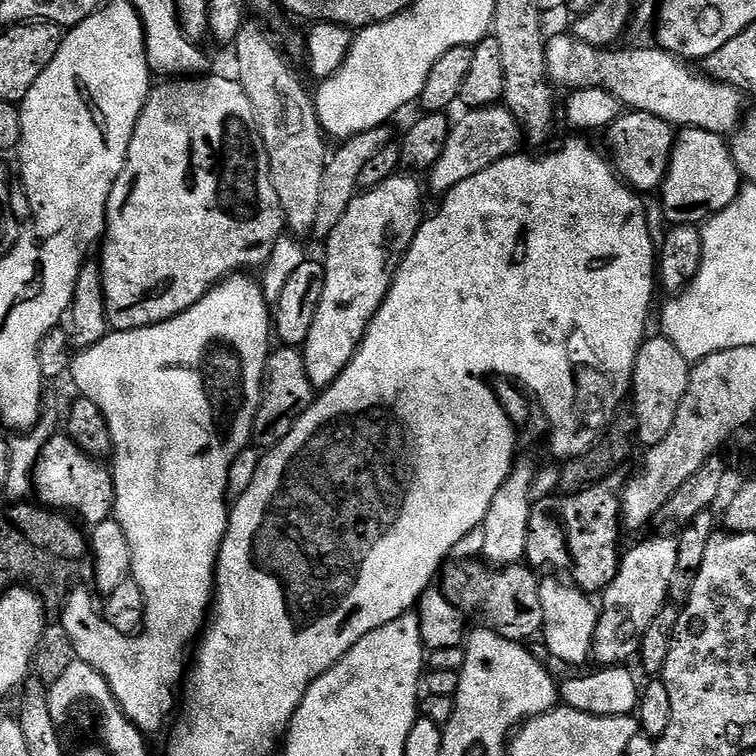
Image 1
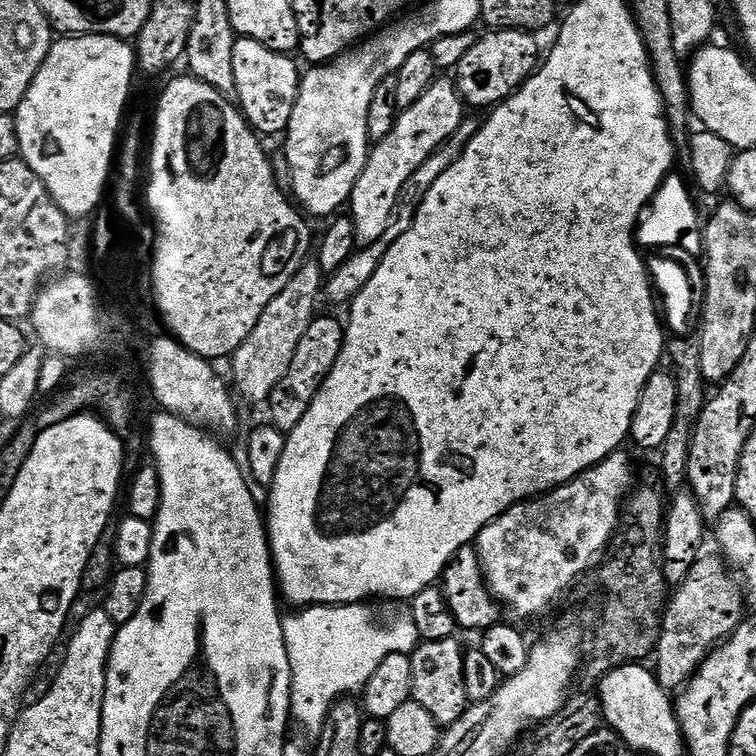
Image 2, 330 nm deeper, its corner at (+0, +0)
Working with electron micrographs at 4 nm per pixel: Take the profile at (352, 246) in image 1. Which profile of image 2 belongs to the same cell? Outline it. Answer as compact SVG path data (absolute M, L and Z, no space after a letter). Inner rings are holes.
M437 78L414 102L414 106L403 109L396 117L394 130L386 134L369 151L368 161L352 191L350 215L357 245L376 244L382 234L386 234L386 226L390 226L390 218L396 209L398 194L402 186L406 186L406 178L414 174L430 158L430 154L446 143L462 126L466 118L466 105L458 94L455 83L448 78Z

